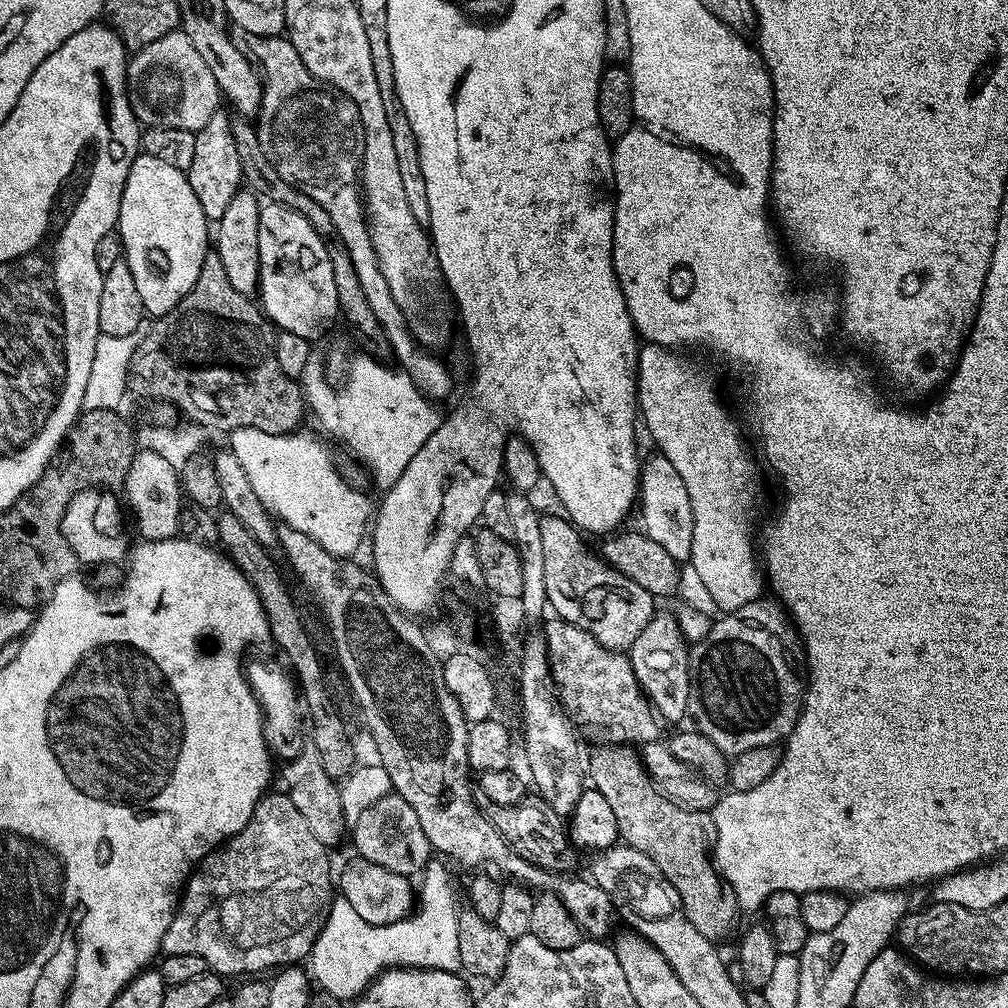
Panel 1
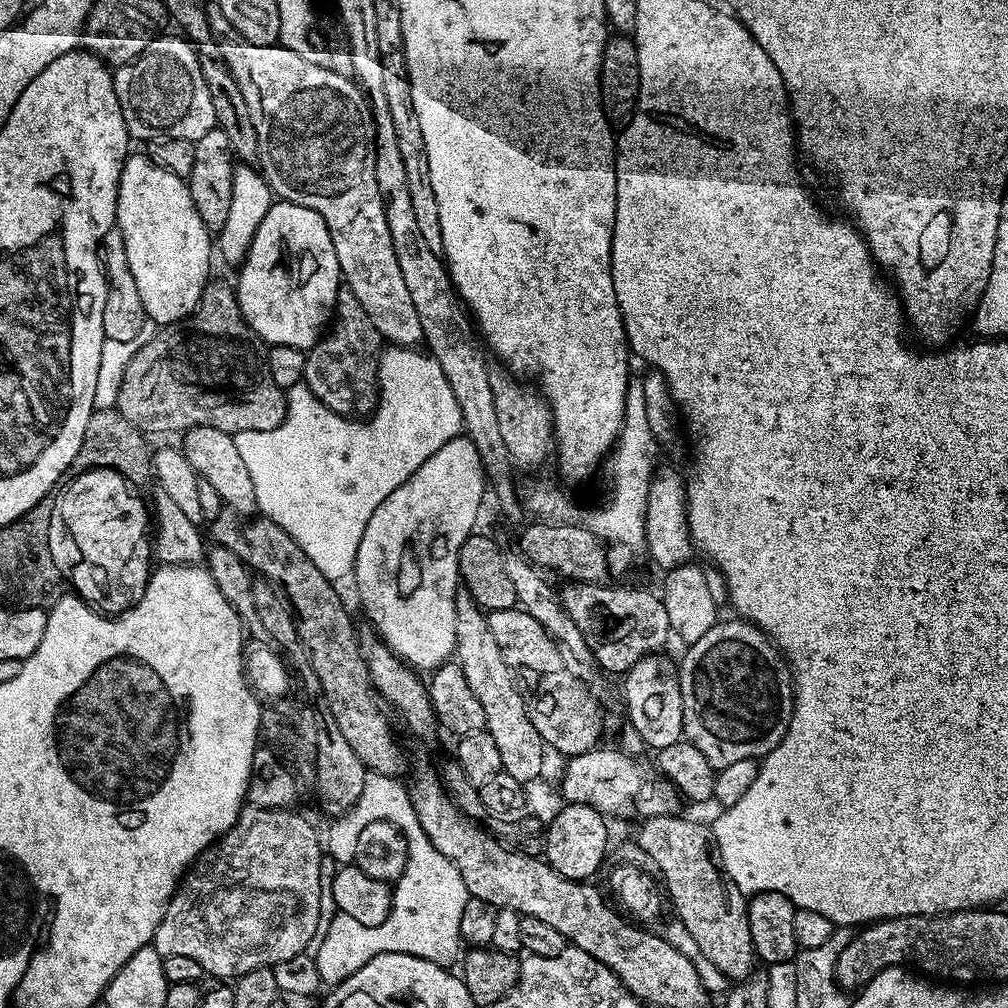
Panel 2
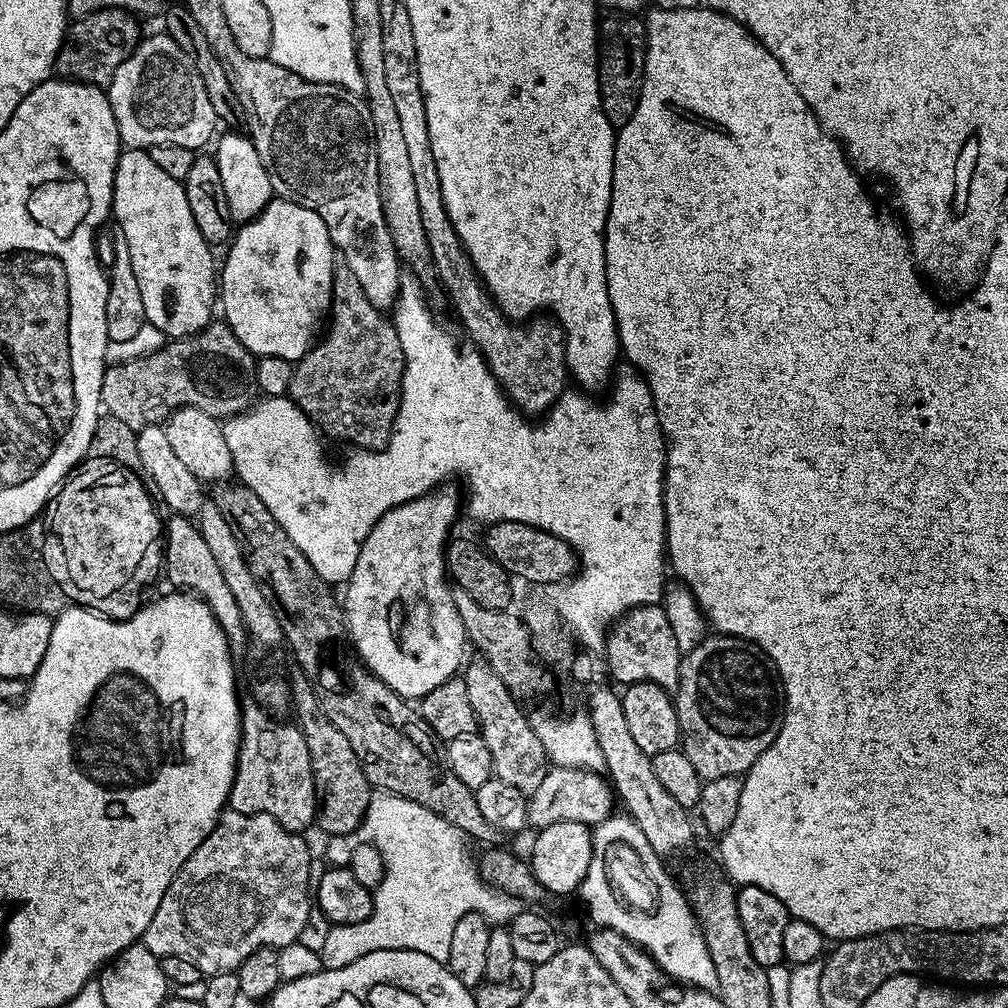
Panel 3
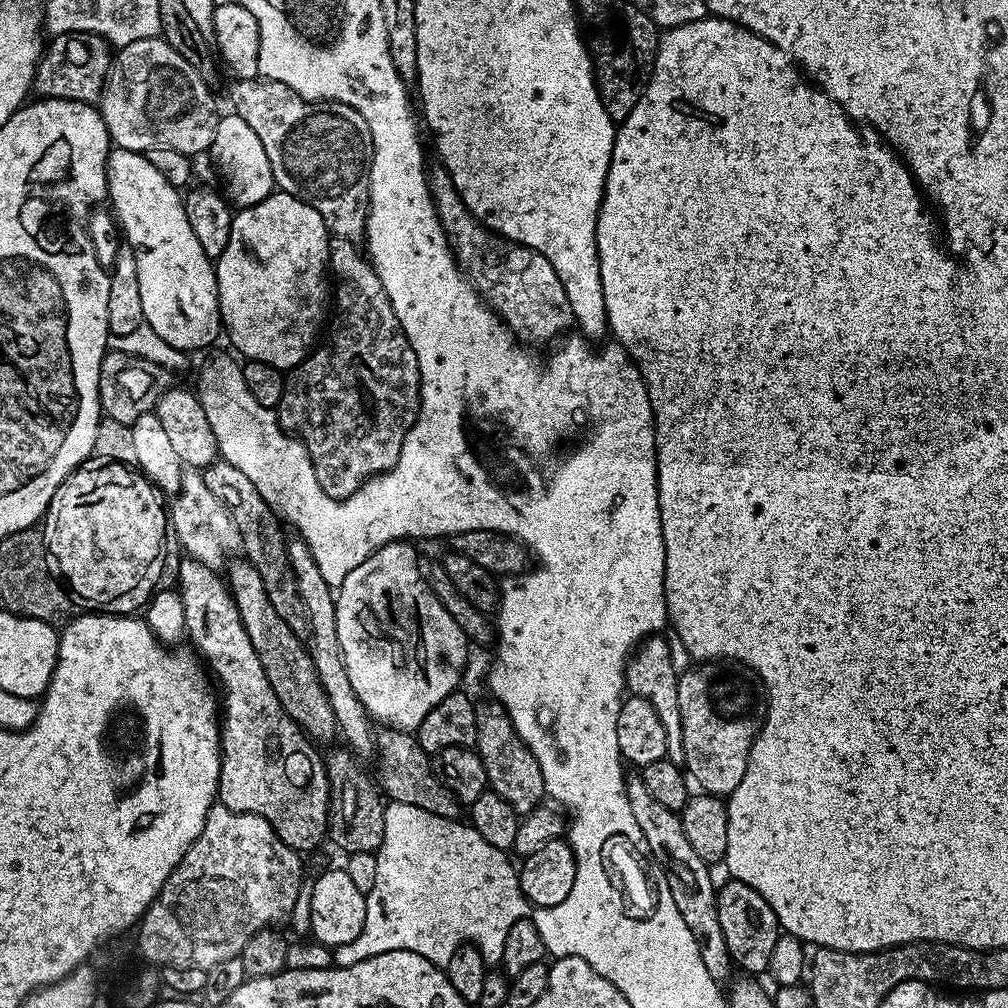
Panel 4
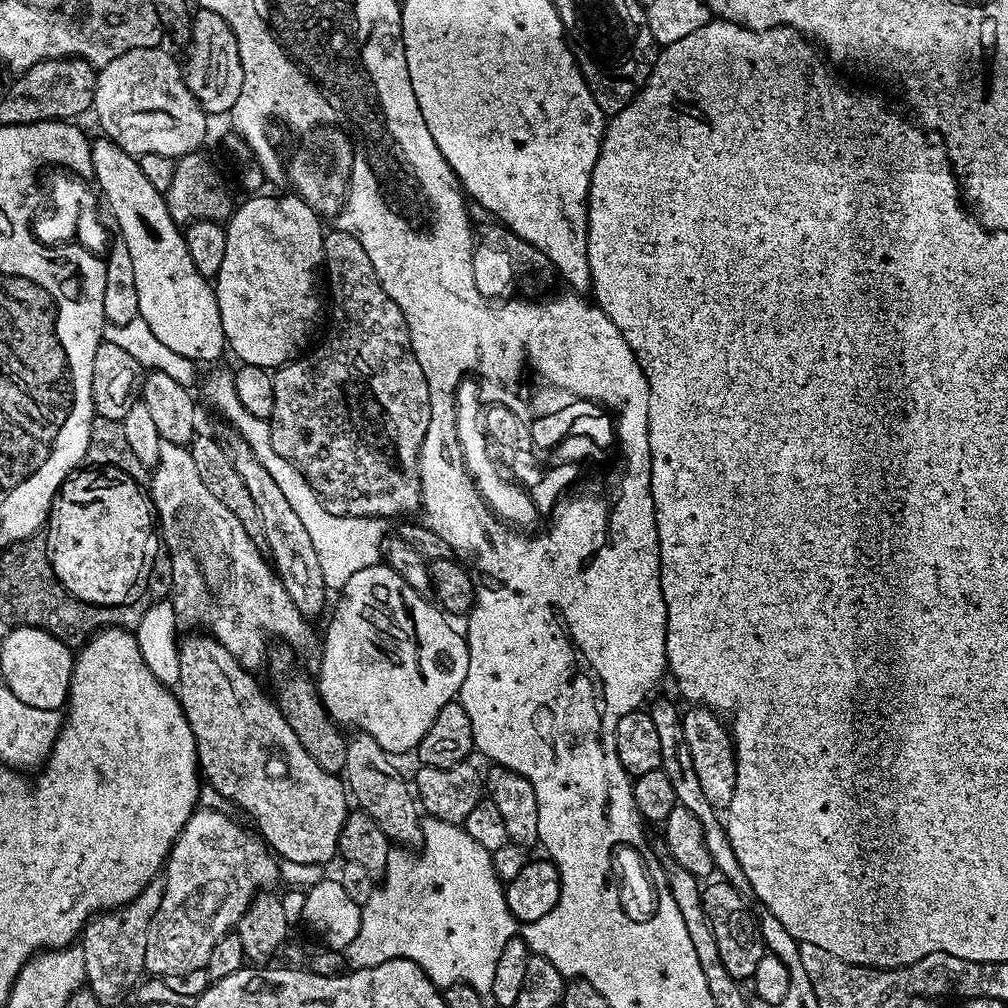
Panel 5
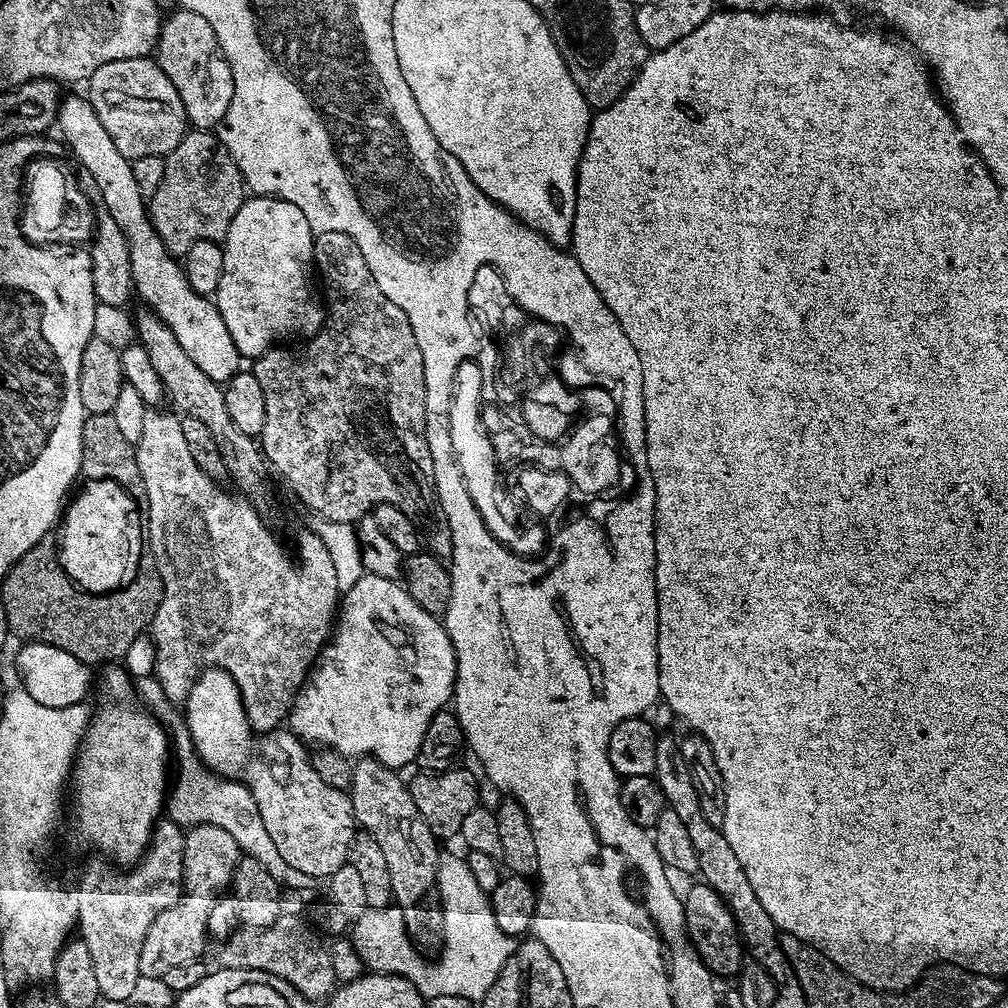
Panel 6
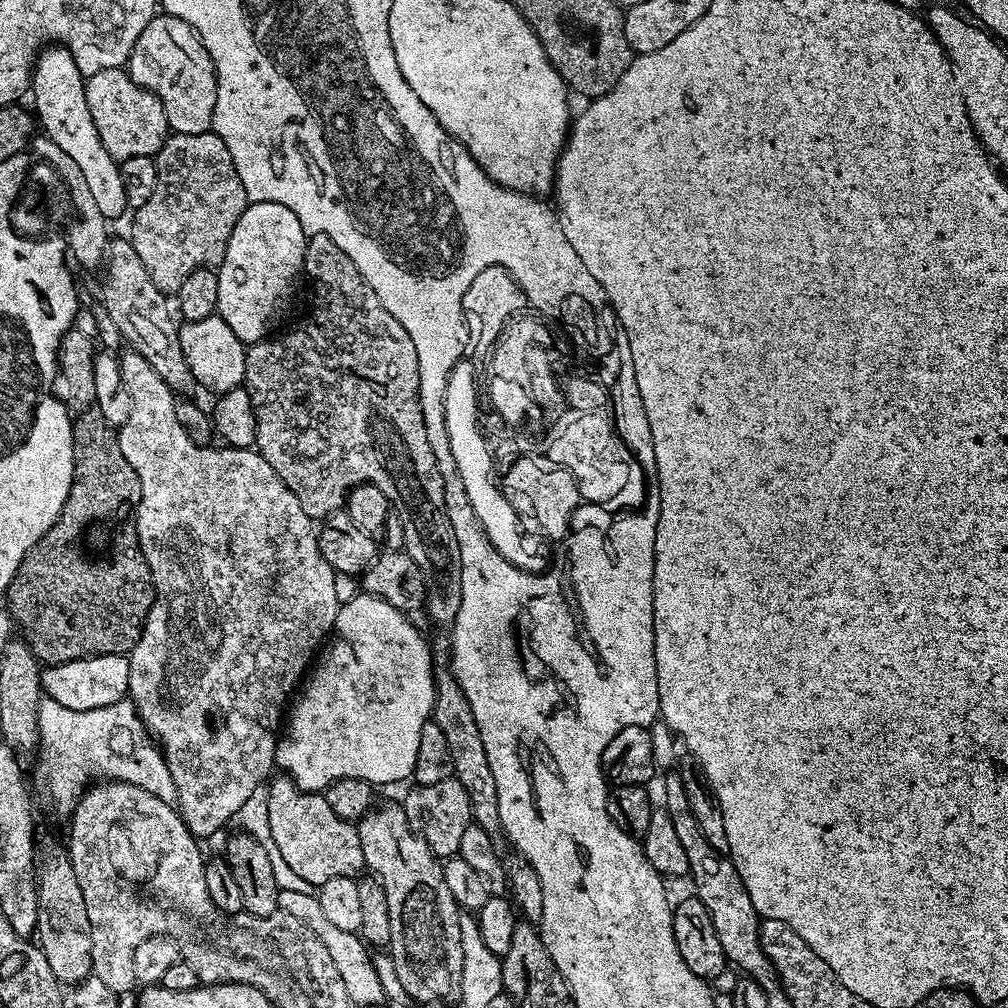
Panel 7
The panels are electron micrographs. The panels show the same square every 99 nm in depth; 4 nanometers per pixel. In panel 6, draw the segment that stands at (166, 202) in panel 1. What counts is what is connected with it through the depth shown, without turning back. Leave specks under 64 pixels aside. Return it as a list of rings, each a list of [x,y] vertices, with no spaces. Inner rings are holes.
[[[65,95],[61,99],[55,127],[60,128],[59,139],[66,145],[73,161],[79,167],[90,170],[110,215],[114,222],[118,222],[118,230],[122,230],[126,238],[135,295],[141,296],[144,304],[173,331],[182,350],[186,350],[191,361],[207,378],[226,382],[235,372],[241,371],[241,354],[234,346],[234,338],[230,338],[230,330],[226,330],[226,322],[222,322],[222,314],[215,303],[190,286],[181,261],[168,251],[162,238],[158,238],[152,218],[148,215],[146,197],[134,183],[132,161],[122,155],[118,146],[114,146],[110,134],[106,134],[106,126],[98,122],[94,106],[83,95]]]

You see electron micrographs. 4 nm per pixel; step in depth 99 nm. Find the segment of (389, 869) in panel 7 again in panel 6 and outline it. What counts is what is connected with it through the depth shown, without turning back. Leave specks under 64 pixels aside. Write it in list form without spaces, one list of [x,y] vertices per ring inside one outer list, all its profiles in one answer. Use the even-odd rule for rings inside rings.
[[[360,758],[352,765],[352,809],[356,815],[357,825],[363,831],[372,835],[374,842],[382,850],[386,863],[390,869],[390,886],[395,907],[402,910],[402,918],[409,936],[417,945],[425,946],[432,939],[441,935],[444,919],[442,918],[442,906],[440,905],[440,891],[438,890],[438,870],[442,859],[442,851],[438,845],[438,838],[426,826],[426,818],[418,814],[418,806],[414,806],[414,798],[410,794],[407,783],[402,779],[401,773],[394,768],[388,768],[382,762],[371,758]]]

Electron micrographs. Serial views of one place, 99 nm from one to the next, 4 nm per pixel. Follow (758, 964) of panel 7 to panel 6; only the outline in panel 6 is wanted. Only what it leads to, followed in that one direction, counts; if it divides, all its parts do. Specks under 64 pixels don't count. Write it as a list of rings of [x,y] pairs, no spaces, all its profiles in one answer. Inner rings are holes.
[[[742,862],[730,866],[709,866],[708,877],[703,880],[715,890],[726,902],[726,906],[736,915],[736,923],[740,926],[740,935],[744,941],[747,955],[755,963],[770,974],[772,980],[793,980],[796,975],[780,945],[781,933],[776,924],[766,914],[762,902],[758,902],[758,894],[754,894],[754,886],[750,886],[750,878],[746,878],[746,870],[742,870]]]

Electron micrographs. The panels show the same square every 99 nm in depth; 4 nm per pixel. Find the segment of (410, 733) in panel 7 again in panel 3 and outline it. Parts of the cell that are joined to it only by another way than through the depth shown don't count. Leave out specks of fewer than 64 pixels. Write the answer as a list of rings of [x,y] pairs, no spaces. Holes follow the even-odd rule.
[[[437,486],[417,500],[399,504],[382,514],[366,542],[362,542],[358,562],[343,589],[344,596],[342,592],[346,636],[356,643],[356,652],[361,656],[357,657],[369,672],[409,702],[419,701],[421,696],[430,694],[434,686],[442,686],[442,682],[457,675],[465,663],[466,637],[462,618],[455,609],[450,580],[446,575],[448,531],[456,515],[462,512],[462,496],[448,487],[452,486]]]

